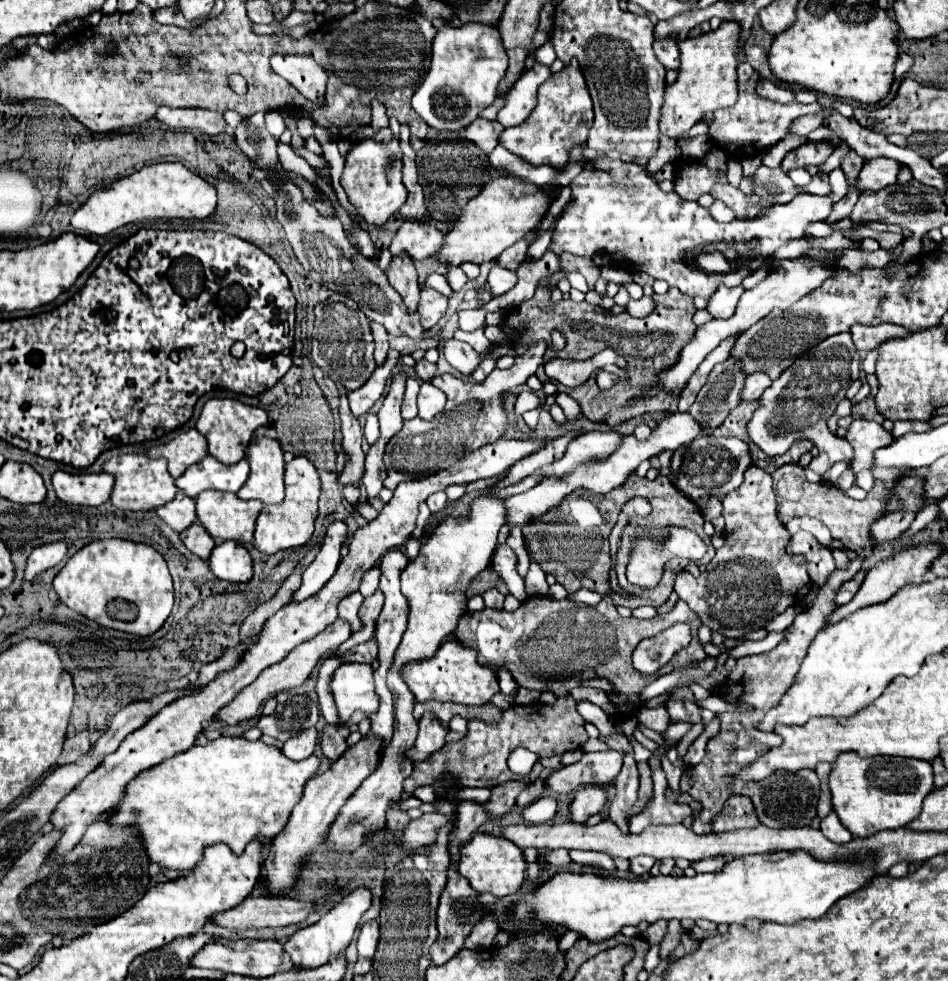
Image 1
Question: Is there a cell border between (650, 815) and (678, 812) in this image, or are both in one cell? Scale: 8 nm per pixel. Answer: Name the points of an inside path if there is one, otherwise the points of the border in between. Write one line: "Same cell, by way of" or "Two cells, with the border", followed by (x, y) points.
Same cell, by way of (675, 810)

